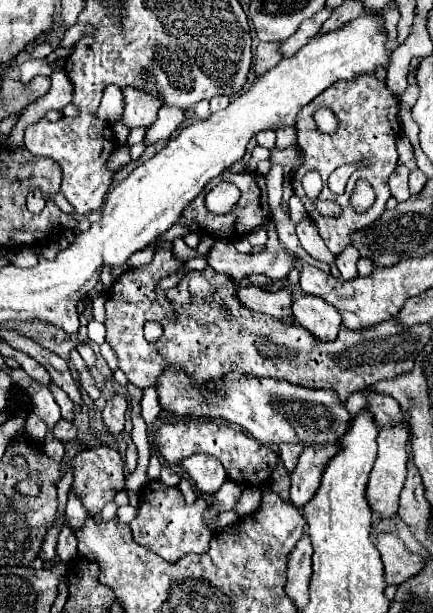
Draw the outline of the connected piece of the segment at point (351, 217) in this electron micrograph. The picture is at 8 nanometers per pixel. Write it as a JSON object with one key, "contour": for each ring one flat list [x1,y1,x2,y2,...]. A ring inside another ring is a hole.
{"contour":[[361,74,361,76,353,78,353,80,339,80,337,84,333,84,325,92,321,92,321,96,317,96,317,100,313,100,313,104,307,104,297,114,297,146,299,146,301,154,303,154,303,164,301,164,301,168,293,176,293,190,303,200,305,208,307,208,307,214,313,218,313,222,319,228,321,238,325,240,327,248,335,256,339,252,343,252,343,248,349,244,349,234,351,232,361,230,361,228,367,228,369,224,373,224,385,212,386,203,391,198,387,180,389,180,391,172,397,166,395,140,397,140,397,134,401,132,397,112,399,112,399,100,397,100,395,94,391,94,391,90,385,86,385,82,379,80,375,74],[321,108,329,108,337,116,337,120,339,120,337,124,339,126,337,126,335,134,323,134,323,132,317,130,317,124,313,120,313,114,317,110,321,110],[361,160,365,160,367,166,361,166,361,168,357,168,351,174,351,178,347,182,345,194,343,196,333,194,327,188,327,176,335,168,339,168,341,164,353,164,353,162,361,162],[309,170,317,170,321,174,321,178,325,180,325,186,323,186,323,190,319,194,319,200,333,200,333,202,337,202,339,208,341,208,341,214,337,218,323,218,317,212,315,204,305,196,305,192,301,188,301,178],[359,178,369,180,371,186,375,188,375,194,377,194,377,200,375,200,373,208,369,212,365,212,365,214,357,214,349,206,349,196,351,196,351,192,355,188,355,182]]}

